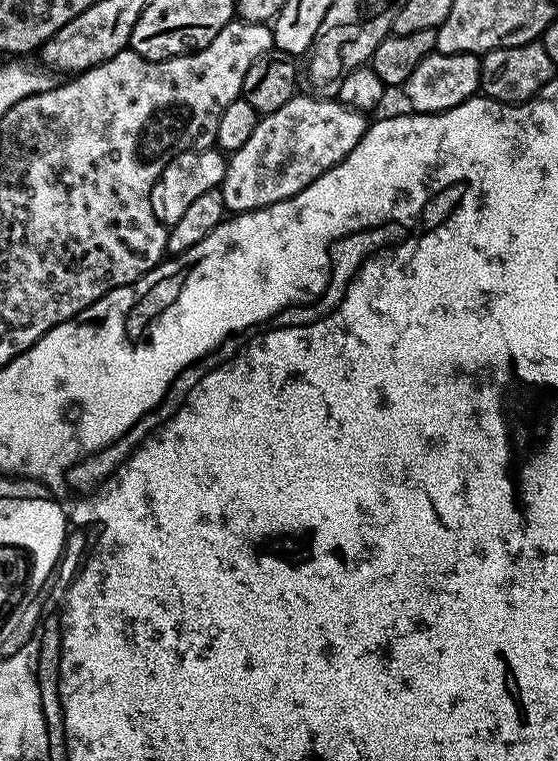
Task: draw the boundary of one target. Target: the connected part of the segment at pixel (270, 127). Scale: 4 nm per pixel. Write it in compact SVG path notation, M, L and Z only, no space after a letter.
M297 94L290 102L286 102L286 106L261 115L258 126L254 126L254 134L250 134L246 146L242 146L227 157L228 169L219 189L225 209L229 213L252 212L255 208L265 208L274 202L282 202L298 194L303 188L310 186L314 178L330 170L338 161L344 160L346 154L350 154L350 150L354 150L356 143L363 138L364 131L369 125L365 113L347 108L339 99L311 95Z

